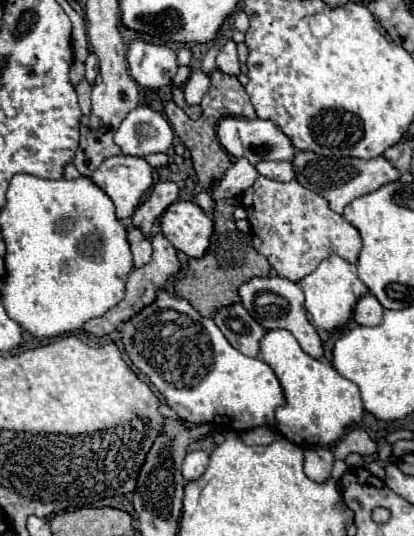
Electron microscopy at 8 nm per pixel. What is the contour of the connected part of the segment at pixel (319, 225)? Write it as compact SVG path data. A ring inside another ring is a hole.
M258 176L252 188L242 194L242 206L248 212L254 248L268 258L280 278L298 282L328 256L340 256L350 264L358 262L360 232L342 214L332 212L326 198L302 188L298 180L276 182Z

